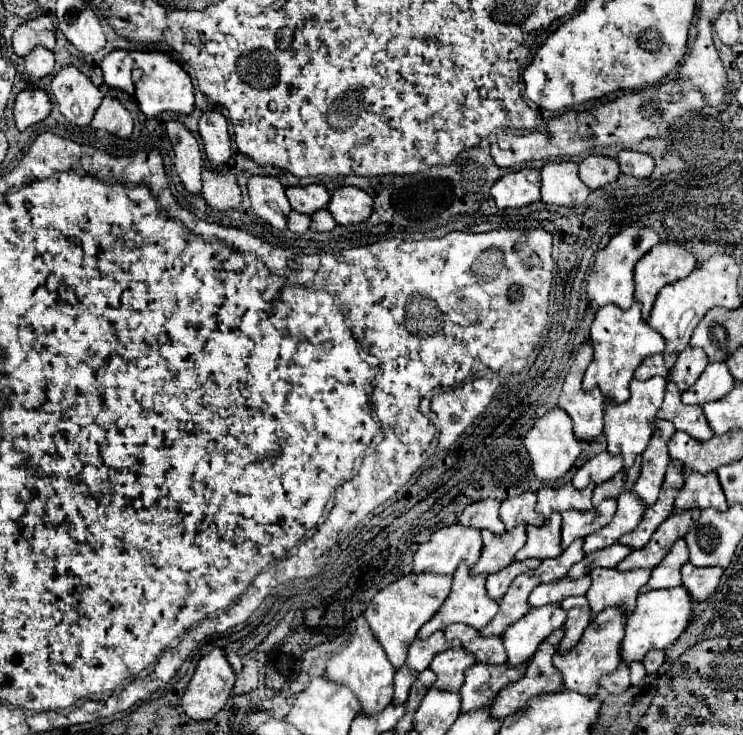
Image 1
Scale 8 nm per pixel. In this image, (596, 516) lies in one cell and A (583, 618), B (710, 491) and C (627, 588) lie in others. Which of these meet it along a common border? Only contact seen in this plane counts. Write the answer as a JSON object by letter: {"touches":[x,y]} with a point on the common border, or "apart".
{"A":"apart","B":"apart","C":"apart"}

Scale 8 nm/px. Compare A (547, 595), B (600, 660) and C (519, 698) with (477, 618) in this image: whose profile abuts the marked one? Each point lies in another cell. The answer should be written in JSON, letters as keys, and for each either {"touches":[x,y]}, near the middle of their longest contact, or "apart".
{"A":"apart","B":"apart","C":"apart"}

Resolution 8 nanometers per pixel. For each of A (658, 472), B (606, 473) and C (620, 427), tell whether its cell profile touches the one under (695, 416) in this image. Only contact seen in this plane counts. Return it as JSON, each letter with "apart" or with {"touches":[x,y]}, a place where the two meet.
{"A":{"touches":[669,421]},"B":"apart","C":{"touches":[662,400]}}

